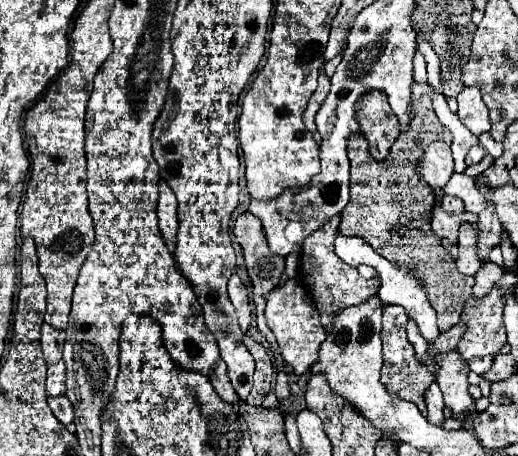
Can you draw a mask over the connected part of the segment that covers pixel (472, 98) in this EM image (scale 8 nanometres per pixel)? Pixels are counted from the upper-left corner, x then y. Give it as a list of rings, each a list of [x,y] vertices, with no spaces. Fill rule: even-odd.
[[[475,86],[463,88],[463,92],[457,96],[459,102],[459,118],[461,122],[473,132],[473,134],[483,134],[491,130],[491,120],[489,120],[489,112],[487,106],[481,100],[481,92]]]

